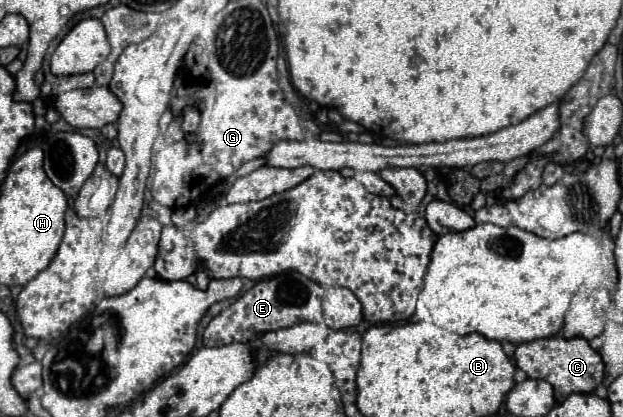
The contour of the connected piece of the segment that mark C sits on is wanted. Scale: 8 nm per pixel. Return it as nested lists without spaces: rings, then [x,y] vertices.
[[[547,337],[537,339],[531,343],[521,343],[515,349],[515,363],[519,369],[527,373],[531,379],[545,379],[553,385],[557,401],[563,401],[571,393],[591,393],[595,391],[603,381],[605,367],[601,361],[601,355],[589,347],[589,341],[585,337]]]

